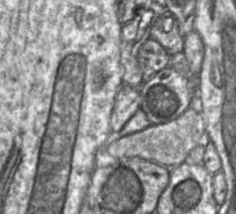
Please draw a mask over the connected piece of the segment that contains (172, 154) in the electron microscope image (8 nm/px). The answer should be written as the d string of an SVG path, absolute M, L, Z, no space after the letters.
M197 105L191 106L178 118L159 125L150 125L142 131L132 133L130 135L121 137L120 139L115 139L113 141L108 141L108 144L104 147L102 146L96 153L96 167L107 166L114 162L117 162L122 159L128 158L142 158L148 161L156 162L160 165L163 165L167 168L174 168L186 161L189 153L200 143L204 142L206 138L205 131L205 121L204 118L198 109Z

